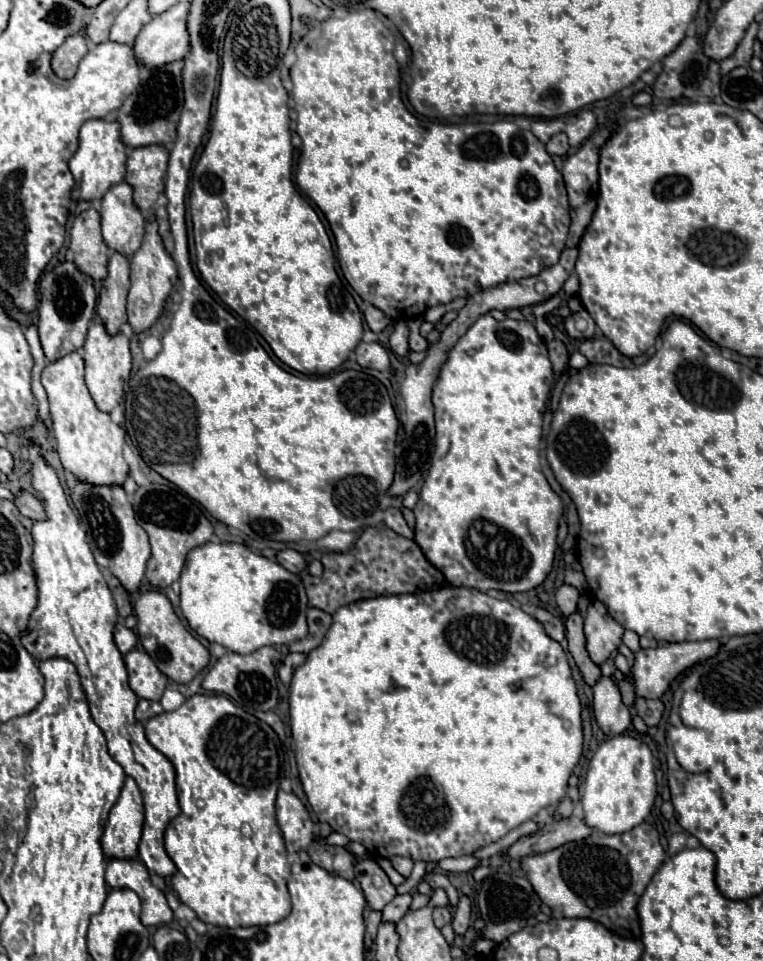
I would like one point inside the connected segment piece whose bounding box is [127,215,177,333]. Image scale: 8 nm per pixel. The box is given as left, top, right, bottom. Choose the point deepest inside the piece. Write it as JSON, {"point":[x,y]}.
{"point":[153,273]}

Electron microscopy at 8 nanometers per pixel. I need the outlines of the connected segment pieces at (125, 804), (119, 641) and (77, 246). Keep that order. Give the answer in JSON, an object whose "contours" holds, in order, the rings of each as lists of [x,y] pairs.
{"contours":[[[[127,777],[119,801],[113,805],[101,839],[107,859],[135,859],[143,829],[143,801],[137,783]]],[[[121,623],[115,625],[113,637],[115,637],[115,645],[117,645],[117,649],[121,651],[121,655],[125,655],[127,651],[131,651],[131,649],[137,645],[137,635],[135,635],[135,631],[127,629],[127,627],[121,625]]],[[[91,207],[73,221],[69,233],[69,249],[73,253],[73,263],[81,273],[89,275],[93,281],[105,279],[109,261],[109,249],[101,239],[99,219],[99,213]]]]}

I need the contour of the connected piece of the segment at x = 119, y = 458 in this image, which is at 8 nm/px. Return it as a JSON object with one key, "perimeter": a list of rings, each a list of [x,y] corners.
{"perimeter":[[[69,353],[57,363],[43,369],[41,383],[47,391],[51,405],[51,425],[57,439],[61,465],[81,483],[91,485],[123,485],[129,475],[129,465],[123,459],[125,433],[111,421],[107,413],[97,411],[89,389],[83,381],[83,359],[79,353]]]}

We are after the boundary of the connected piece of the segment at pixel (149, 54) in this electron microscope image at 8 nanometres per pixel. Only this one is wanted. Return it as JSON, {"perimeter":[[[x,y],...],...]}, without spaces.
{"perimeter":[[[177,3],[141,29],[133,43],[133,53],[141,67],[153,69],[185,59],[189,53],[189,33],[185,31],[187,11],[189,3]]]}

